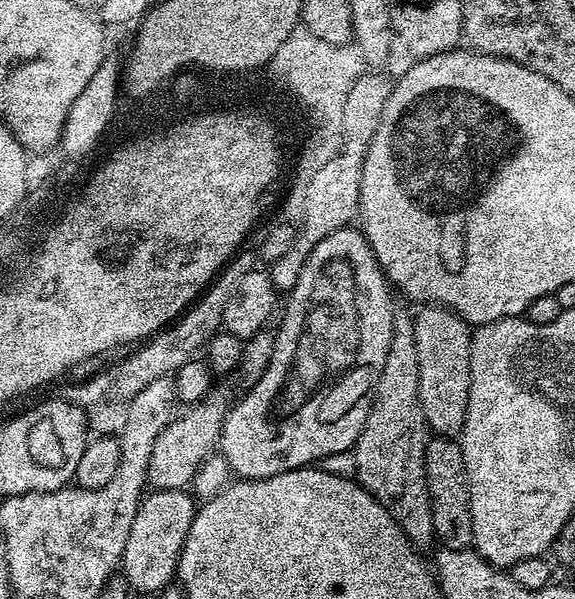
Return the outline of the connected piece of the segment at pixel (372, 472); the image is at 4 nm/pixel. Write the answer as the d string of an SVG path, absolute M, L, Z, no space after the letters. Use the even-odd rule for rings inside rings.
M403 315L395 318L395 334L389 347L389 355L385 355L385 367L381 367L381 375L375 384L375 391L371 395L371 410L365 419L365 427L355 441L354 454L356 469L354 476L363 490L401 527L407 540L416 548L424 551L434 542L433 517L431 496L427 490L427 476L425 475L425 455L429 440L429 428L423 420L421 403L418 401L418 365L417 347L414 343L414 320Z

